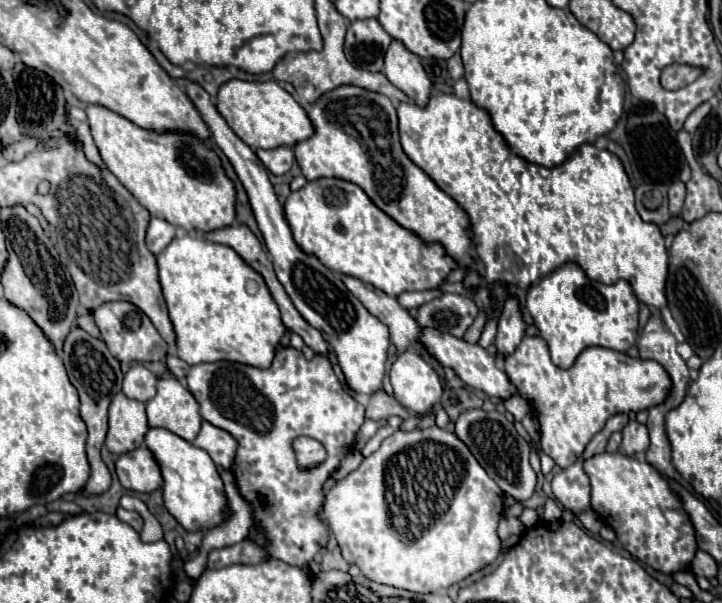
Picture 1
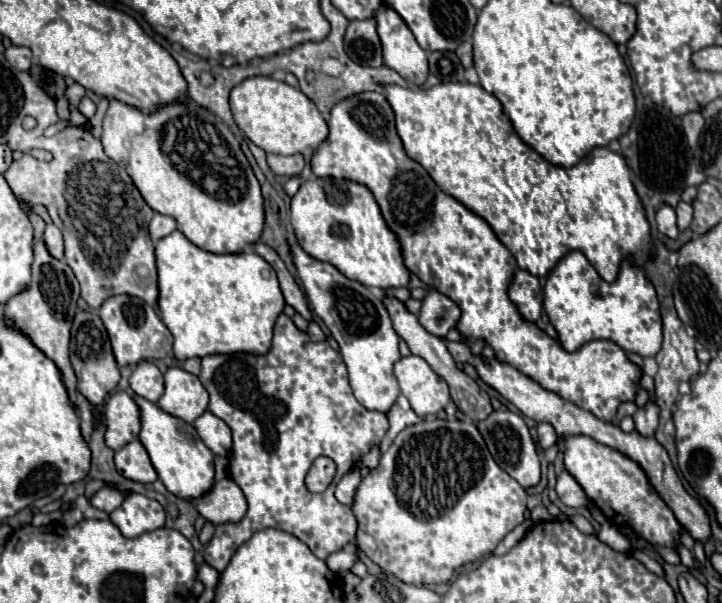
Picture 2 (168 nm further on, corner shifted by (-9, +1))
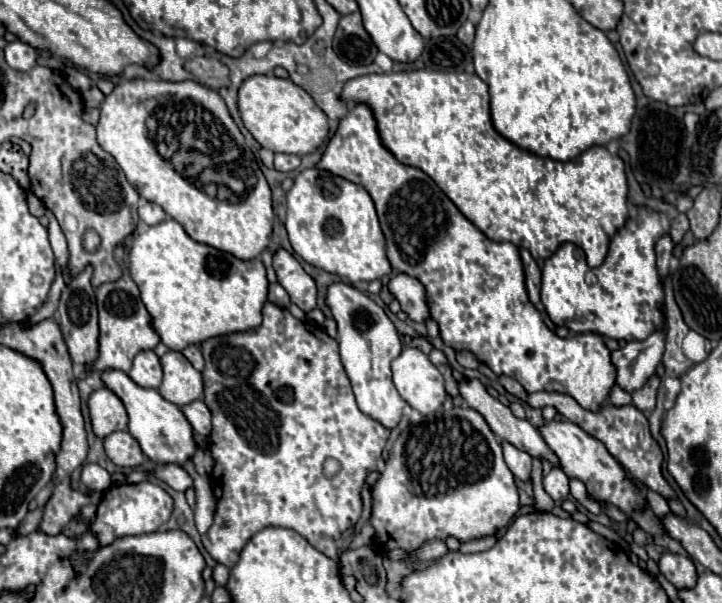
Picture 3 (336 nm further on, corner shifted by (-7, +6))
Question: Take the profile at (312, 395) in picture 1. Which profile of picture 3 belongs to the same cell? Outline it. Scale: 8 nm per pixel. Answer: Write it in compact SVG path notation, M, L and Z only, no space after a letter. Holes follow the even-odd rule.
M270 302L264 306L262 316L262 326L254 332L210 338L200 346L206 360L202 372L204 402L212 412L210 452L216 460L214 472L210 474L216 514L214 524L202 536L202 544L216 562L232 568L244 544L258 530L282 526L296 530L316 550L338 560L342 532L352 528L362 516L360 488L366 470L376 468L390 430L358 408L334 338L318 324L300 322L286 308ZM326 458L340 462L340 470L332 478L322 472Z

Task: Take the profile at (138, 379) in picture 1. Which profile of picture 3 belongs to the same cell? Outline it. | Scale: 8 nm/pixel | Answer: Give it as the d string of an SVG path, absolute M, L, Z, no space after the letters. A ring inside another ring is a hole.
M152 350L140 352L134 358L134 364L128 376L142 388L158 388L162 382L162 366L160 366L158 356Z

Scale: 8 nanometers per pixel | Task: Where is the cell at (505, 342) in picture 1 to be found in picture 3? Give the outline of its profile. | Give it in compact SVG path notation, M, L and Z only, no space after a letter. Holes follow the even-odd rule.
M520 250L520 258L522 258L522 264L524 264L524 274L526 274L526 290L528 290L528 298L530 302L536 306L540 302L540 280L542 280L542 274L540 274L540 268L536 264L536 260L530 256L528 250Z

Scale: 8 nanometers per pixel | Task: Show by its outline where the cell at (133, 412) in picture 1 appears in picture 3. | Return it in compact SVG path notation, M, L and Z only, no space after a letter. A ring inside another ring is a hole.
M108 388L96 390L88 400L92 428L98 438L106 438L116 430L128 430L128 412L122 400Z

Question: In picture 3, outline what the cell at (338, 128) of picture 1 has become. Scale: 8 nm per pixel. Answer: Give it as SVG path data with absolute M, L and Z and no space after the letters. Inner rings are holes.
M360 102L348 110L348 114L338 122L338 130L328 140L316 166L368 190L386 236L386 250L392 268L414 276L424 284L430 300L430 316L438 322L440 336L448 346L454 350L470 350L480 362L488 364L494 374L516 378L526 392L560 392L572 396L586 410L596 412L602 408L616 384L616 366L610 360L610 350L606 348L604 338L596 332L576 334L572 338L558 338L550 332L542 322L540 312L528 300L518 248L510 242L498 244L490 240L452 204L430 176L426 176L420 168L398 162L396 156L382 144L368 104Z

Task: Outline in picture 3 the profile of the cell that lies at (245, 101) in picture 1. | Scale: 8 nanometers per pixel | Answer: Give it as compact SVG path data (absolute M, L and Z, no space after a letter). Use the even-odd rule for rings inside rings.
M250 76L242 82L238 90L238 110L244 126L254 136L254 140L272 152L286 154L310 154L328 136L328 118L314 104L310 94L296 86L292 80L276 76Z

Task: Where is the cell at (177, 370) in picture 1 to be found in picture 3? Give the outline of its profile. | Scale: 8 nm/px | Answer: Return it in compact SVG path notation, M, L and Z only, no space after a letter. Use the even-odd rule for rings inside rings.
M188 346L182 354L188 358L188 362L190 362L196 370L200 370L200 372L202 372L202 368L204 368L204 358L202 358L200 348L196 348L196 346Z

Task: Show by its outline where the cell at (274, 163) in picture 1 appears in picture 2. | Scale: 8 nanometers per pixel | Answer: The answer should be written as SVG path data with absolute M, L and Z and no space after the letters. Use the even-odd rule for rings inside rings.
M268 155L268 165L276 175L282 177L296 177L304 169L304 159L302 155Z

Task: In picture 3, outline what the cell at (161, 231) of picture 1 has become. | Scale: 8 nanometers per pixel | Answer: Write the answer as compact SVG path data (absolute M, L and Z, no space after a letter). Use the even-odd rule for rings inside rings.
M142 200L142 204L140 204L140 208L138 208L138 214L140 214L140 220L142 220L144 224L148 224L148 226L156 226L156 224L162 224L162 222L168 220L166 212L164 212L158 204L144 202L144 200Z

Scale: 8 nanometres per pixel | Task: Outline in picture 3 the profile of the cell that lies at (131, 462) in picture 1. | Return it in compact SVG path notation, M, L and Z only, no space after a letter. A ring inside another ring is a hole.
M112 432L104 438L106 456L122 468L140 468L144 462L144 454L140 444L128 432Z

